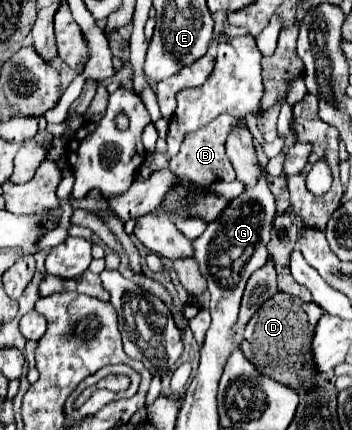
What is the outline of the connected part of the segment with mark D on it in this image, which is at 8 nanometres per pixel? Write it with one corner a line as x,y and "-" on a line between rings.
276,292
246,324
242,354
258,368
262,374
272,376
284,386
290,386
296,394
304,390
314,390
318,386
318,368
314,366
314,356
310,354
312,336
324,310
316,302
304,302
298,296

